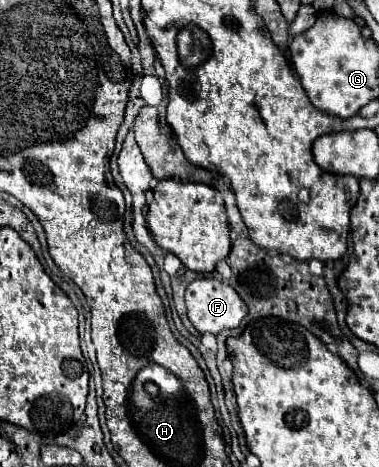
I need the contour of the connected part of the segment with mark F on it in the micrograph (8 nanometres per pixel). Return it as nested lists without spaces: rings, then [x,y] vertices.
[[[194,279],[186,287],[188,319],[200,333],[234,329],[246,317],[246,303],[238,293],[218,279]]]

